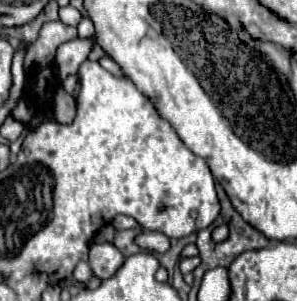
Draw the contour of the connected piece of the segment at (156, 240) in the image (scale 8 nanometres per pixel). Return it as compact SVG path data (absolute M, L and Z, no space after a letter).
M143 231L135 237L135 243L143 249L157 251L157 253L165 253L169 249L169 237L167 237L167 245L165 245L165 235L159 231Z

